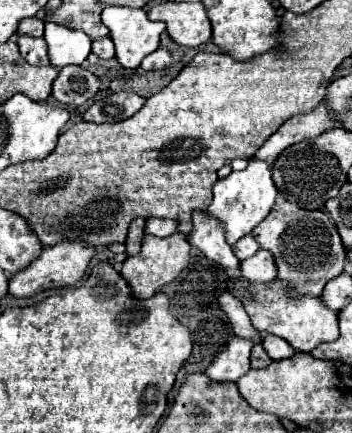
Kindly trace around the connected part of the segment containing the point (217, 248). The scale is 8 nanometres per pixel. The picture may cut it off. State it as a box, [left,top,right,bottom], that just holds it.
[188,211,240,281]

